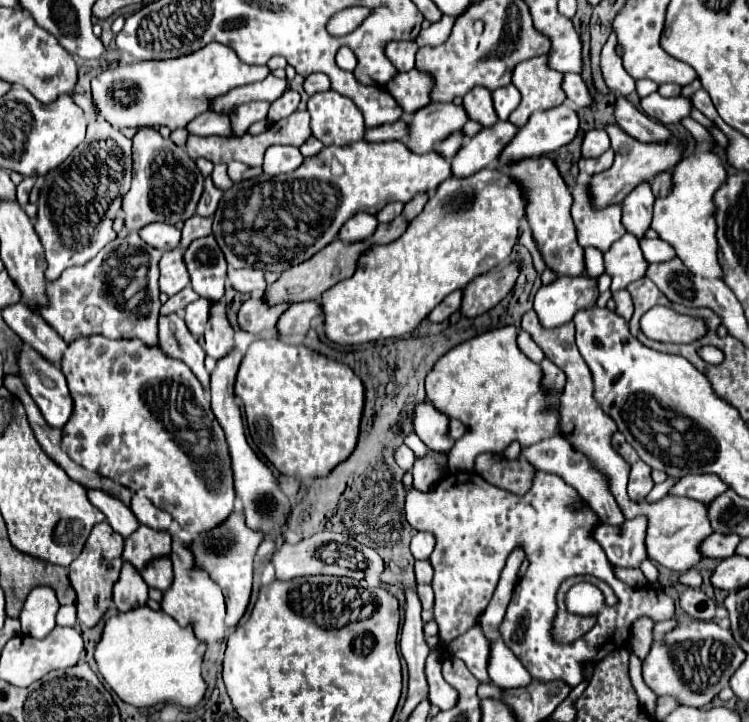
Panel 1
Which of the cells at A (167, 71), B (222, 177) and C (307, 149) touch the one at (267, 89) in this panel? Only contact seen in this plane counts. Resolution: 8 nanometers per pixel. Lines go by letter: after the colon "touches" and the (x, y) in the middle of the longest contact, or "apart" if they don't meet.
A: touches (237, 87)
B: apart
C: apart

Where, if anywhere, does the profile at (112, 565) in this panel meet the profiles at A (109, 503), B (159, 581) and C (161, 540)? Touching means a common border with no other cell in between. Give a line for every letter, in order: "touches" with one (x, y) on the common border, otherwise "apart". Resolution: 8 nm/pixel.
A: touches (114, 530)
B: apart
C: touches (122, 551)

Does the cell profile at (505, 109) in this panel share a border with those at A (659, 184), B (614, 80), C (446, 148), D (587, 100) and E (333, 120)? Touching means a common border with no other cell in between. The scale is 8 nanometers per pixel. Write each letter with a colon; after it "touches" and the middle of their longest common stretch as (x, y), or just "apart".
A: apart
B: apart
C: apart
D: apart
E: apart

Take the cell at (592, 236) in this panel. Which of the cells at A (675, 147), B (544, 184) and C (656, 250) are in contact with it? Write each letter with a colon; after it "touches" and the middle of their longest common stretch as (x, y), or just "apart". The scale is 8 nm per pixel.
A: touches (593, 201)
B: touches (573, 222)
C: apart

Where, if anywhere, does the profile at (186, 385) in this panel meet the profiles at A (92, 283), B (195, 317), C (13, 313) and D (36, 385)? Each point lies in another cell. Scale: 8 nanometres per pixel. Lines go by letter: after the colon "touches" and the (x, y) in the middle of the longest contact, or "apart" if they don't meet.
A: touches (113, 338)
B: apart
C: touches (61, 353)
D: touches (69, 394)

